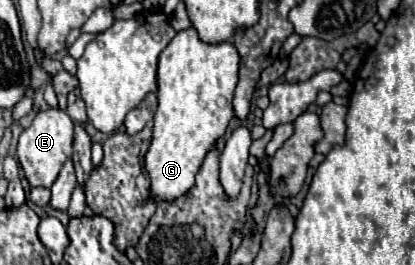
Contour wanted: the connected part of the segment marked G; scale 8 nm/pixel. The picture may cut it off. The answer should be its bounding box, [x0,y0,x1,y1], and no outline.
[146,27,240,199]

